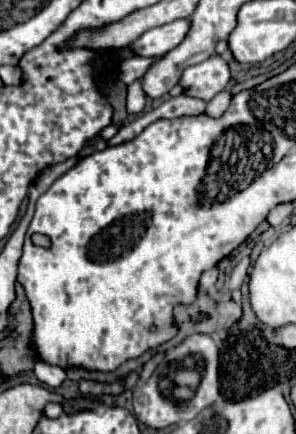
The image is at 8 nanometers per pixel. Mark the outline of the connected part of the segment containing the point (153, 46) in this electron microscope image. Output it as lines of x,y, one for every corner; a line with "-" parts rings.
180,18
176,22
156,26
144,32
136,42
132,42
132,50
136,56
160,56
180,46
180,42
190,32
190,20

